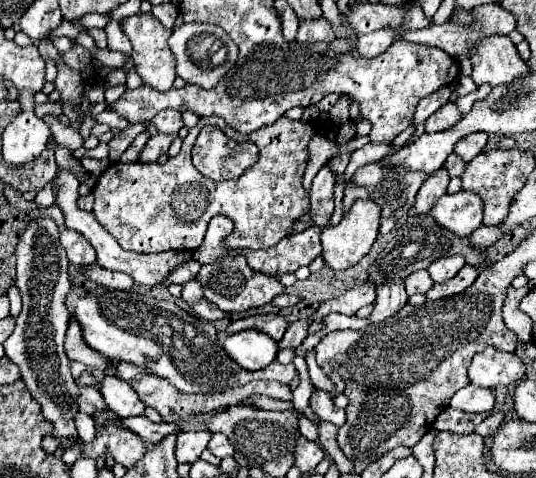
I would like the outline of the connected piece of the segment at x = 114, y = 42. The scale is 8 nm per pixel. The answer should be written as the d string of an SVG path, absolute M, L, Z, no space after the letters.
M112 20L108 26L106 26L106 34L108 34L108 48L110 50L120 50L120 52L126 52L130 56L132 52L132 46L130 46L130 40L128 36L122 32L120 24L116 20Z

